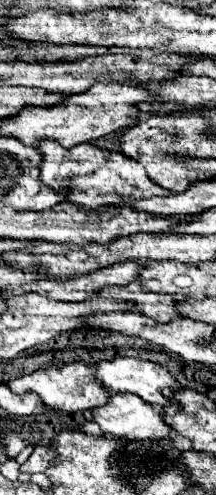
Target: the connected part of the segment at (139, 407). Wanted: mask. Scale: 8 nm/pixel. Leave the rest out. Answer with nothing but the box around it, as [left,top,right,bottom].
[91,392,171,440]

